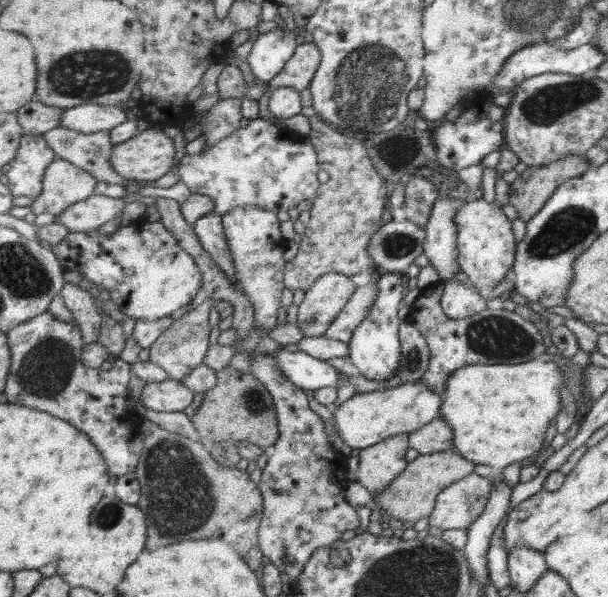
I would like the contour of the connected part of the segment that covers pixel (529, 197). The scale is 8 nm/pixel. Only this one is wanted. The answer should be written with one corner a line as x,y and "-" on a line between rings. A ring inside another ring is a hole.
579,155
566,156
543,166
528,166
509,184
509,203
516,208
518,217
528,223
561,183
578,178
589,168
588,158

